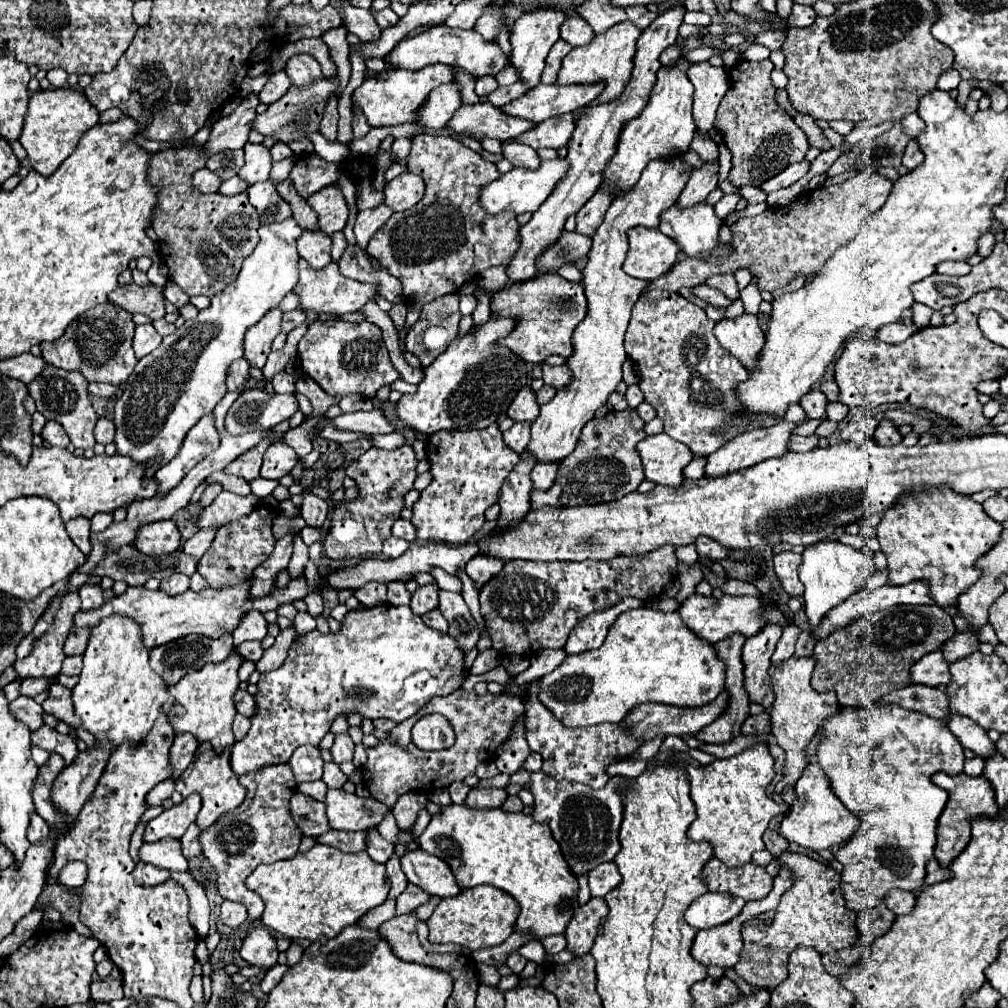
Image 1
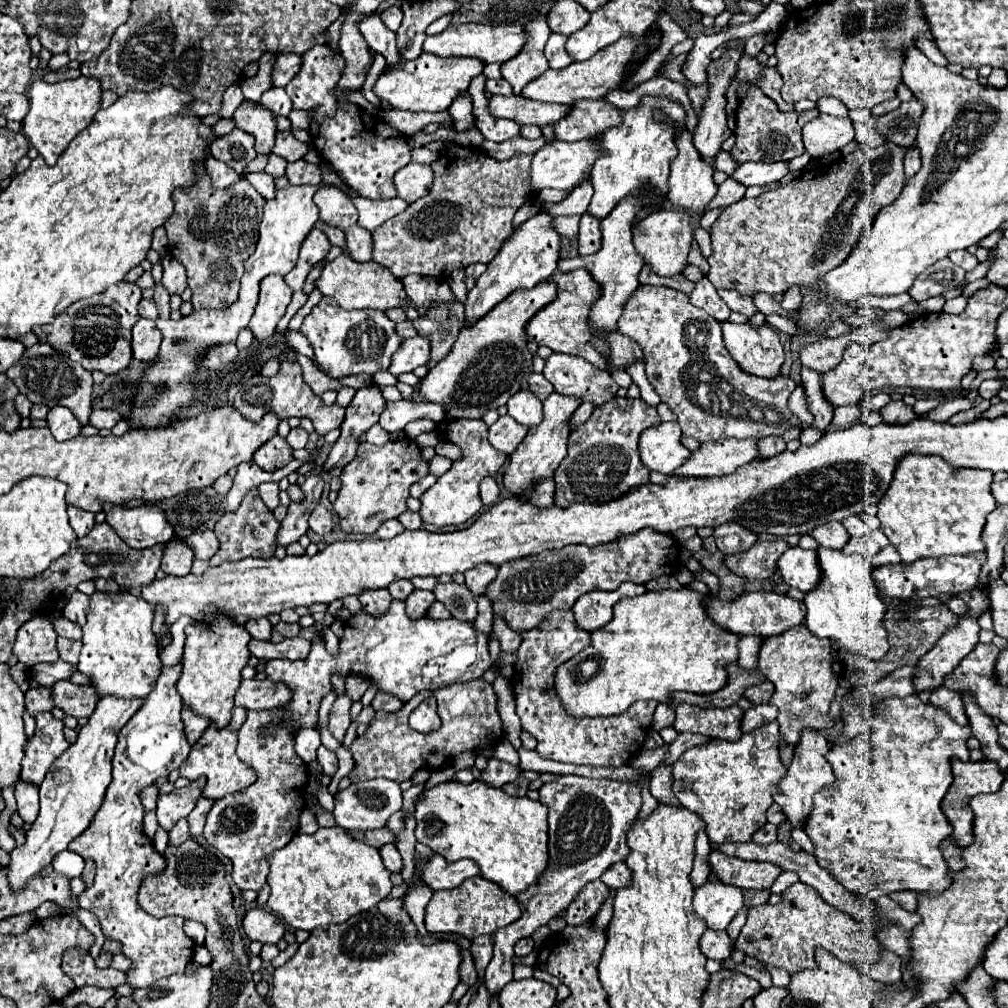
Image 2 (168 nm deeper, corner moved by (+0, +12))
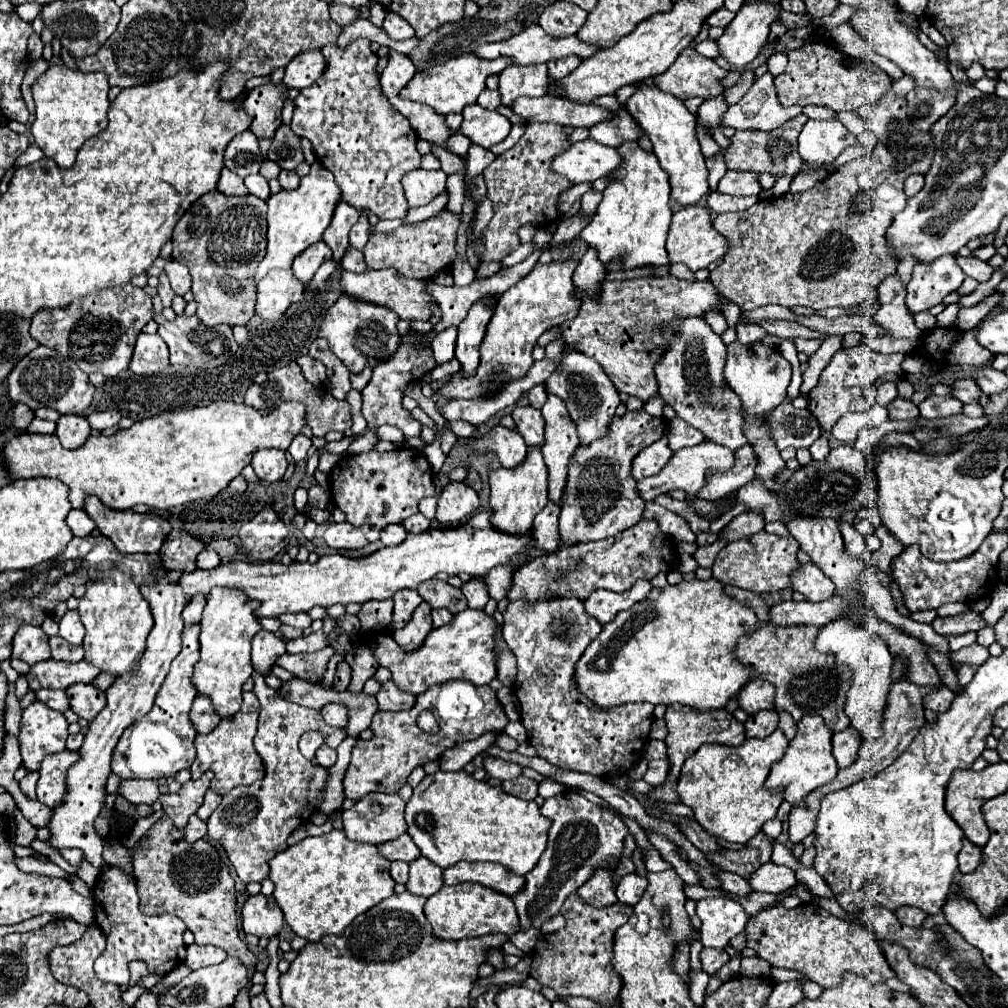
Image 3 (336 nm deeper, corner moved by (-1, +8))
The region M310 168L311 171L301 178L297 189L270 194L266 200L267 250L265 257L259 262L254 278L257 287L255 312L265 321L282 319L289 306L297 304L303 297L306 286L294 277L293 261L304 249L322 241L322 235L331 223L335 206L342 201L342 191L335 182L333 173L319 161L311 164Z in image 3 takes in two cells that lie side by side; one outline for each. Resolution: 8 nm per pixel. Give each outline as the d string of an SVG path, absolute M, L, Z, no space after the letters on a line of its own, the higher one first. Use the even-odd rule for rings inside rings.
M319 161L311 164L310 168L311 171L301 178L297 189L282 190L276 195L270 194L266 200L268 205L267 250L265 257L259 262L254 278L256 282L265 277L268 271L292 269L293 261L299 253L322 241L322 235L331 223L335 206L342 201L342 191L335 182L333 173Z
M292 269L268 271L256 287L256 315L269 322L282 319L289 306L301 300L306 288L294 277Z

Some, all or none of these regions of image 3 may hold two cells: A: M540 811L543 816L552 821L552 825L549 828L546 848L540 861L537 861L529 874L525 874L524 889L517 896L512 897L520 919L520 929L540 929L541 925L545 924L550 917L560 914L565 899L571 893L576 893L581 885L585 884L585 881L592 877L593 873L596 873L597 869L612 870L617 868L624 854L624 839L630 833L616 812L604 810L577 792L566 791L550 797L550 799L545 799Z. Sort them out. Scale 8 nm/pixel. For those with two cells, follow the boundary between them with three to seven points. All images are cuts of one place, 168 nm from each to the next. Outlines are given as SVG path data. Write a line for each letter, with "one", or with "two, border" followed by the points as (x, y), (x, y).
A: one

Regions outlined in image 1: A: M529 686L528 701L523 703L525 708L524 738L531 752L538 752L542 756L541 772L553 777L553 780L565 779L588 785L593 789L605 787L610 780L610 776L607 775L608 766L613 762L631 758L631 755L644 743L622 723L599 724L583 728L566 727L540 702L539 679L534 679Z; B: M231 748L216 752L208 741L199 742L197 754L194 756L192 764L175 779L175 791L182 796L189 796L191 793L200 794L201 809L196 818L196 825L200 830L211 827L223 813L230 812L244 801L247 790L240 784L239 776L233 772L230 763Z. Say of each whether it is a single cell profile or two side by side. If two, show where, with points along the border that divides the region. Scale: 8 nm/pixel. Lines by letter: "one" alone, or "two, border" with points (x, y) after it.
A: one
B: one

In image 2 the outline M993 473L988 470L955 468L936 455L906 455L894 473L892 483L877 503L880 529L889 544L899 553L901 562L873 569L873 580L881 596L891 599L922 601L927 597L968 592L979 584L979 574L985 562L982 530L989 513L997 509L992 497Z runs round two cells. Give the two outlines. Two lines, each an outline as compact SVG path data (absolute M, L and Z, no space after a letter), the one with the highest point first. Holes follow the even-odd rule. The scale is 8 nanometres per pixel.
M906 455L898 463L890 487L877 503L880 529L889 539L889 544L899 553L901 562L912 563L922 558L967 556L985 552L985 545L981 540L982 530L989 513L997 509L991 492L992 477L993 473L988 470L952 467L936 455Z
M985 552L961 555L943 555L942 557L922 558L912 563L896 562L873 569L873 580L881 596L891 599L922 601L927 597L943 594L968 592L979 584L979 574L985 562Z

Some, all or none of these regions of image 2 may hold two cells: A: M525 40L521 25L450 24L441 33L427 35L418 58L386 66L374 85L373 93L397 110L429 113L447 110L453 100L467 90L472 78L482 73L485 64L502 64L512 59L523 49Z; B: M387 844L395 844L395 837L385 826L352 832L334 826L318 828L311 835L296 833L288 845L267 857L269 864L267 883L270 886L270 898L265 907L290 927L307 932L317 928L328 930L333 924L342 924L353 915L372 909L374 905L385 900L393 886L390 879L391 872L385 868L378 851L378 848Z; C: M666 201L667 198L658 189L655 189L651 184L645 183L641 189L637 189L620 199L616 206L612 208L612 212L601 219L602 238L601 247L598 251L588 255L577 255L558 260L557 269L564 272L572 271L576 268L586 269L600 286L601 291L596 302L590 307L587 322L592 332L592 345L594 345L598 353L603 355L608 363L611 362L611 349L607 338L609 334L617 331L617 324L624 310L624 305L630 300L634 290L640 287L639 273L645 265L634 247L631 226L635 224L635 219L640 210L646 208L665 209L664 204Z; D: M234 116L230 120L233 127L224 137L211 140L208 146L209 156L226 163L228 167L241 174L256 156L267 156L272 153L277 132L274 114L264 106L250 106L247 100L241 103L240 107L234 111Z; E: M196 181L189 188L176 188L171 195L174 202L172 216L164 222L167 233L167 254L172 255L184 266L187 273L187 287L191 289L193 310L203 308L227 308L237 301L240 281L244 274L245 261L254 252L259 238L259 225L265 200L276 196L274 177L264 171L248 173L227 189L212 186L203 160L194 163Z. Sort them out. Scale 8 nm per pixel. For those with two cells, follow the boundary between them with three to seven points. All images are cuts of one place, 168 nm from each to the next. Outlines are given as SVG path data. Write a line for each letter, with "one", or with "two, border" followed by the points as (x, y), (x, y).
A: two, border (422, 52), (431, 52), (445, 57), (471, 56), (479, 58), (485, 63)
B: two, border (351, 832), (358, 840), (377, 848)
C: one
D: two, border (233, 127), (237, 126), (241, 130), (245, 130), (253, 138), (253, 149), (257, 155)
E: two, border (245, 177), (251, 186), (265, 199)

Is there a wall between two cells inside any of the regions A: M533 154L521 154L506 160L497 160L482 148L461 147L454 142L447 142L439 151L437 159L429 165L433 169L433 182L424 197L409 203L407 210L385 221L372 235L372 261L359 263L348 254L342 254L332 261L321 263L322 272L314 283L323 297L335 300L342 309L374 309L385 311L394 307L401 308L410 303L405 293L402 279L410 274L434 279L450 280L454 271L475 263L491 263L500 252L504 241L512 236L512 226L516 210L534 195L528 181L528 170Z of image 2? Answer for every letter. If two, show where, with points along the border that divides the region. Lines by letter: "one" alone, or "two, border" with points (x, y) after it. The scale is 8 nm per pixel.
A: two, border (372, 261), (374, 260), (382, 264), (394, 276), (401, 279)

